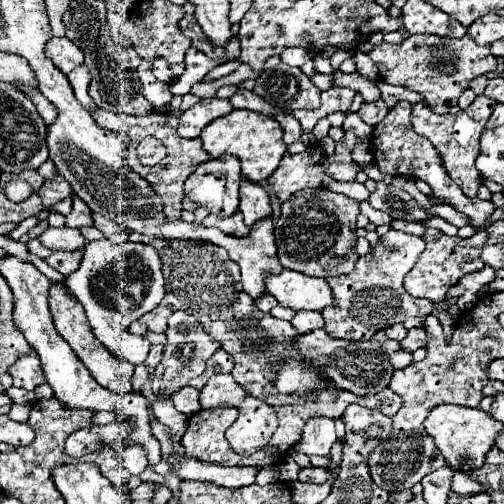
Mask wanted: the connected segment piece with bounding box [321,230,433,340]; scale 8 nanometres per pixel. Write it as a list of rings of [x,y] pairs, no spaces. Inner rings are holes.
[[[389,230],[383,236],[383,244],[375,246],[367,256],[363,256],[363,260],[357,260],[353,274],[331,278],[329,286],[333,288],[337,306],[321,310],[325,318],[325,332],[333,338],[343,340],[369,340],[377,330],[383,330],[397,322],[405,322],[413,316],[429,316],[433,312],[433,302],[413,298],[403,288],[405,274],[413,268],[423,250],[425,240],[421,236],[413,236],[401,230]],[[351,282],[357,282],[355,292],[351,288]]]

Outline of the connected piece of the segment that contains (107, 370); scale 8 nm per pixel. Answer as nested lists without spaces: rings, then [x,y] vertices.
[[[51,282],[51,288],[49,288],[49,310],[53,314],[53,322],[55,322],[55,330],[59,332],[59,336],[71,346],[71,350],[77,354],[77,358],[87,366],[87,370],[91,372],[91,376],[97,380],[99,386],[107,388],[107,390],[113,390],[113,392],[131,392],[133,386],[131,386],[131,376],[133,376],[133,364],[127,362],[127,360],[121,360],[117,356],[113,356],[97,338],[95,334],[91,332],[91,326],[87,322],[87,316],[85,316],[85,310],[83,306],[67,294],[63,282]]]

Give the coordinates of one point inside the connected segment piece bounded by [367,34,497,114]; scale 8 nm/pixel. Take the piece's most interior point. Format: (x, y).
(440, 69)

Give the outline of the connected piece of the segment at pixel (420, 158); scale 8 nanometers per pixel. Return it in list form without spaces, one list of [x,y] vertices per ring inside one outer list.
[[[399,102],[395,108],[389,110],[389,114],[385,116],[385,120],[381,124],[375,126],[373,130],[373,136],[371,136],[371,142],[373,142],[373,154],[375,154],[375,164],[379,166],[379,170],[383,174],[391,174],[391,176],[411,176],[411,178],[421,178],[425,180],[431,190],[433,190],[433,196],[439,198],[439,200],[445,200],[447,204],[451,204],[455,210],[459,210],[461,214],[465,214],[469,218],[469,224],[473,228],[483,228],[487,226],[487,222],[491,220],[493,212],[495,212],[495,206],[491,200],[481,200],[481,198],[467,198],[457,184],[451,182],[443,162],[441,162],[441,156],[439,152],[435,150],[435,146],[413,132],[413,126],[411,126],[411,104],[409,102]]]

